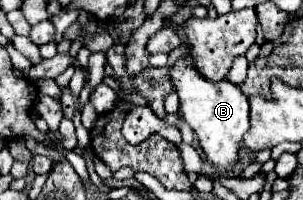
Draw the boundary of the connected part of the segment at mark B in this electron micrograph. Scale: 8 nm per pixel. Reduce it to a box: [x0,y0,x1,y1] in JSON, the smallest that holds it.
[171,57,249,169]

